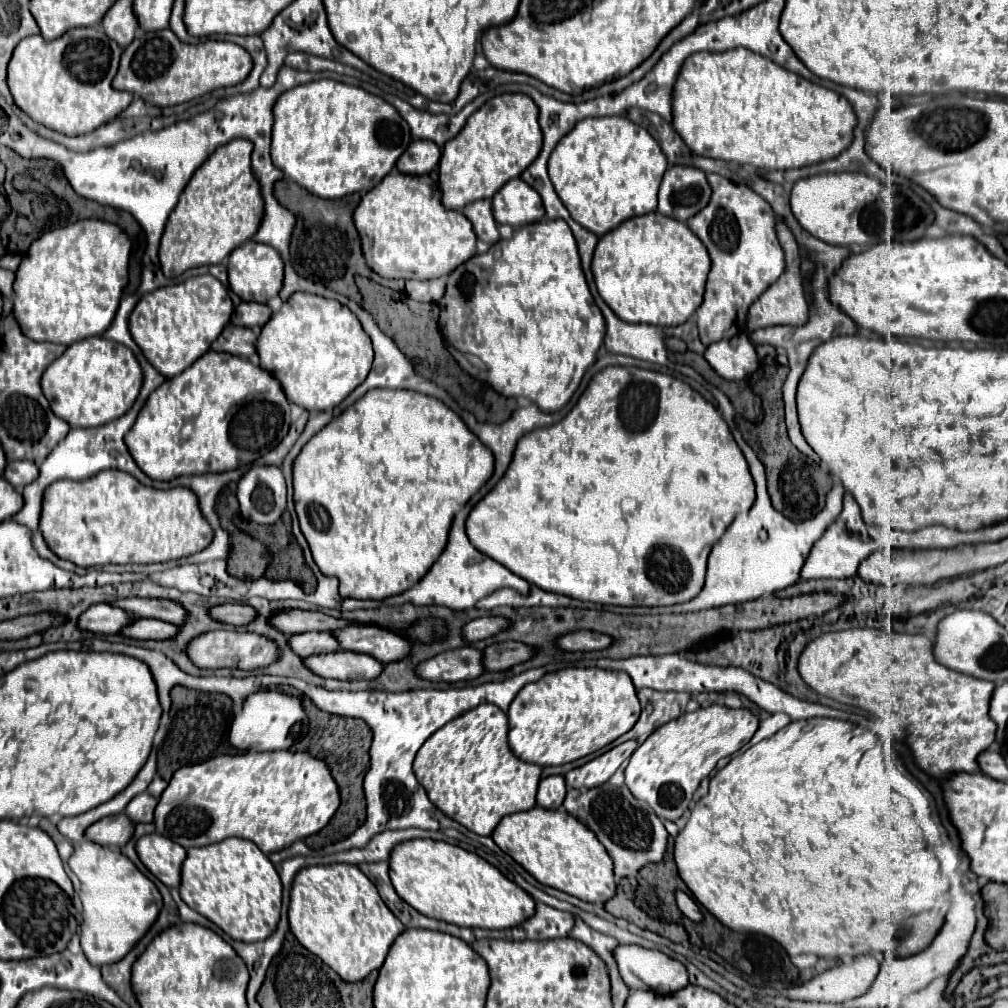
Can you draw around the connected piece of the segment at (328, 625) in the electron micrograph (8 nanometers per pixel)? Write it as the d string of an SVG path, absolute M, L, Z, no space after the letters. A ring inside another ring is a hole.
M284 610L278 612L272 618L272 624L282 630L284 634L292 636L292 634L302 634L302 632L330 632L330 630L338 630L338 626L348 626L350 620L342 620L342 618L334 618L328 616L324 612L302 612L302 610Z

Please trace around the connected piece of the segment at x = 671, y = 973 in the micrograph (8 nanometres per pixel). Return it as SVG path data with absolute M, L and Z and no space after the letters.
M618 946L614 950L620 976L630 990L650 988L658 994L672 994L688 986L688 970L682 962L642 946Z

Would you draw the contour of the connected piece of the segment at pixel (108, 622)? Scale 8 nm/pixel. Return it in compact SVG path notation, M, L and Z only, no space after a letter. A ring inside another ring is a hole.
M94 604L80 616L80 628L102 634L120 634L122 626L128 626L134 620L134 614L116 608L112 604Z

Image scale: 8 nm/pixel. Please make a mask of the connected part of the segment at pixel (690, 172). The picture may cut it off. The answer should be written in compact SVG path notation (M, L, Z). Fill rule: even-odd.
M672 166L664 172L658 192L658 212L686 222L698 214L712 196L706 174L694 166Z

